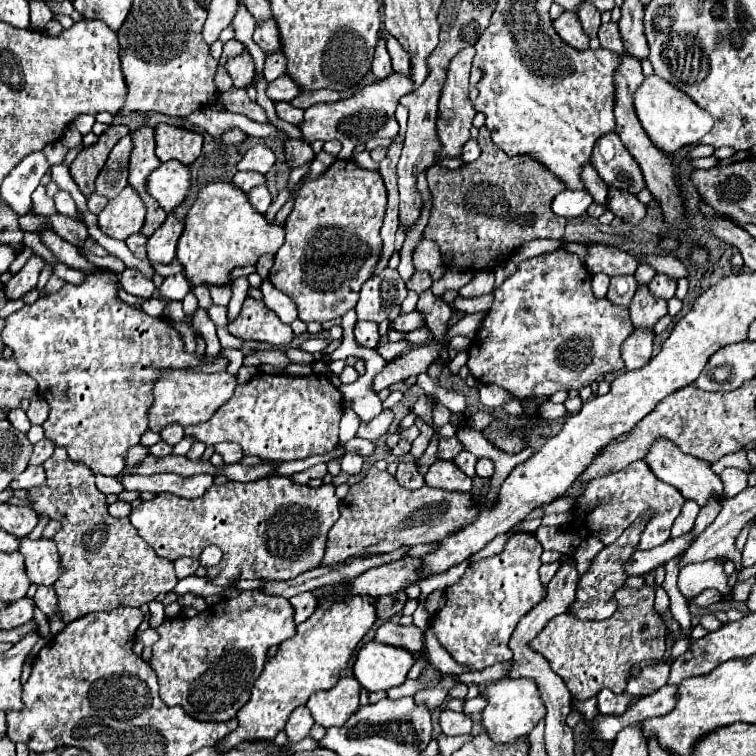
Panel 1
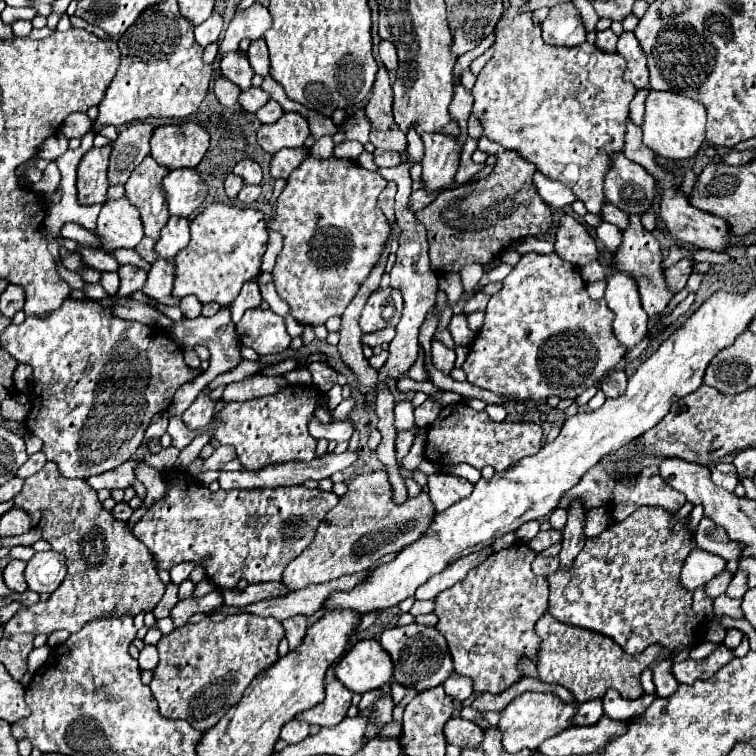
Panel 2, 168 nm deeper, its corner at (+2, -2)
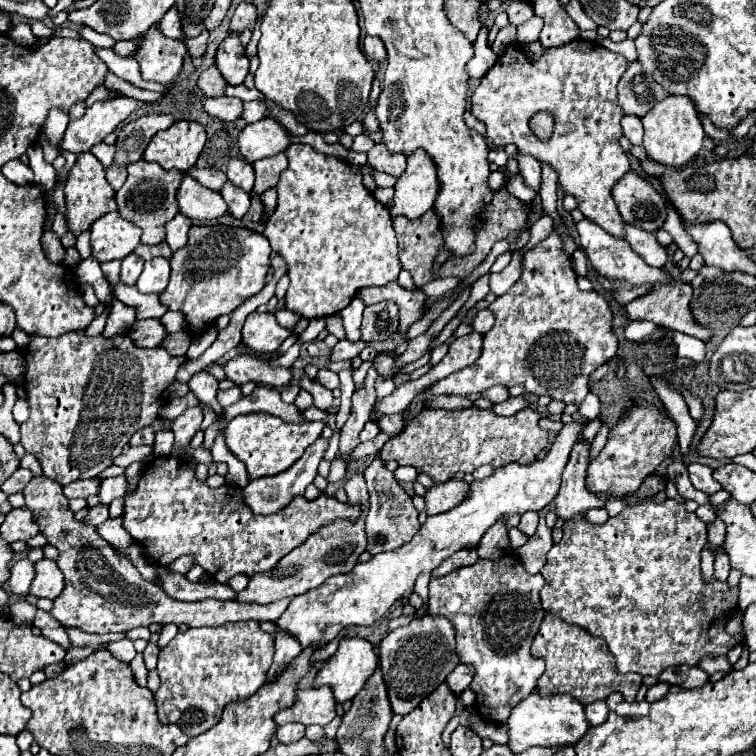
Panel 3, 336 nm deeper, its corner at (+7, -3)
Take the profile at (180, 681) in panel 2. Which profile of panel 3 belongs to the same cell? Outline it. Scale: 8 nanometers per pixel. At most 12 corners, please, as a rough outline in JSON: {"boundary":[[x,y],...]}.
{"boundary":[[256,621],[178,633],[158,655],[160,721],[206,733],[266,683]]}

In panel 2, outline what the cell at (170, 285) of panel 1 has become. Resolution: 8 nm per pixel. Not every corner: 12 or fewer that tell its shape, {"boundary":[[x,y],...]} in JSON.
{"boundary":[[159,258],[143,292],[161,304],[179,306],[173,296],[175,262]]}

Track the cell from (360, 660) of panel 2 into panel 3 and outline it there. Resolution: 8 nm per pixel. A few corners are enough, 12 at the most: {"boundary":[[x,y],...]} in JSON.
{"boundary":[[342,637],[314,687],[338,703],[352,699],[376,671],[374,645]]}

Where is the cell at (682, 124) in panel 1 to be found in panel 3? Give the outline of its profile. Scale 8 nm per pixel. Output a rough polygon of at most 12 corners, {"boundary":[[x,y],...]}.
{"boundary":[[668,95],[644,117],[644,151],[684,167],[704,131],[690,97]]}

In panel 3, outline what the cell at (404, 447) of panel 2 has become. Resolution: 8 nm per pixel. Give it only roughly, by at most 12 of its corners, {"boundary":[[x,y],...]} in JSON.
{"boundary":[[384,415],[378,419],[382,431],[398,435],[402,415]]}

